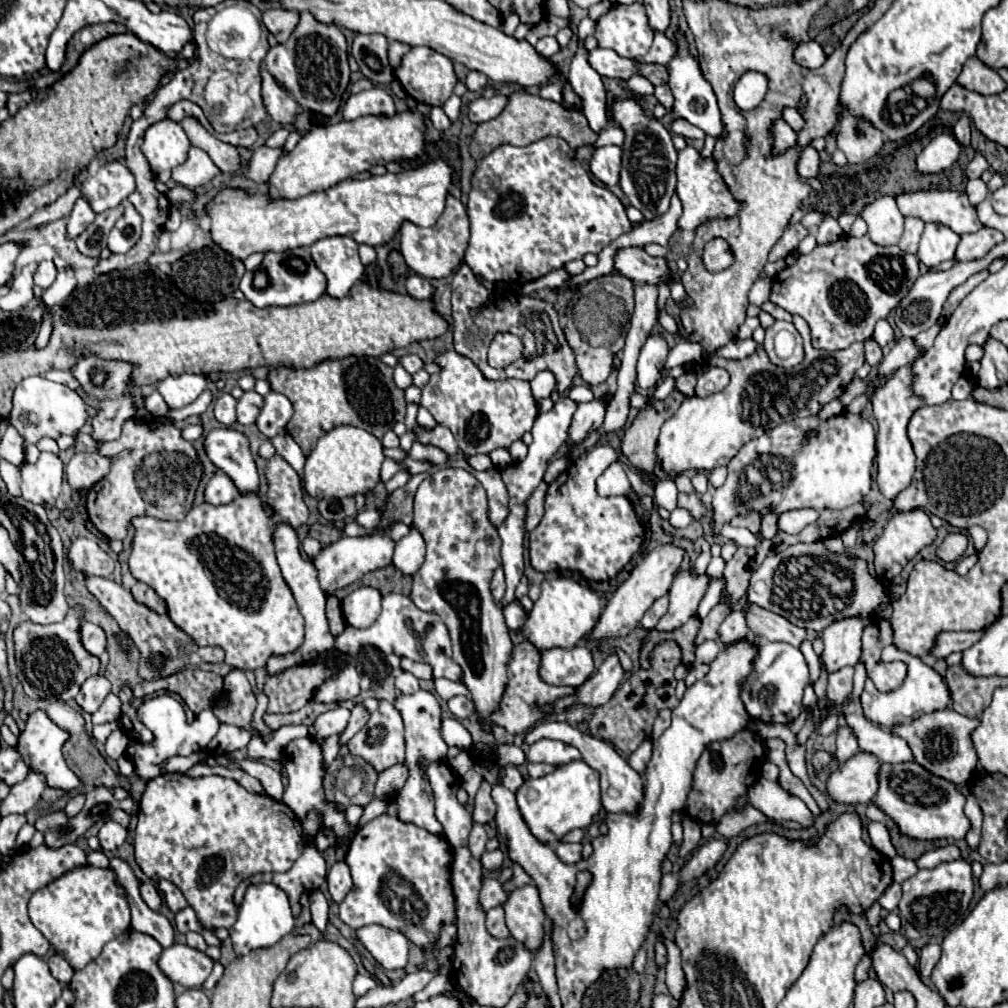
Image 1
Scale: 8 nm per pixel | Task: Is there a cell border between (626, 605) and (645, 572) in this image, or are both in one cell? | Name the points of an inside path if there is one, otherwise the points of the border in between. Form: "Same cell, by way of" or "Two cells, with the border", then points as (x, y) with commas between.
Same cell, by way of (630, 601)

